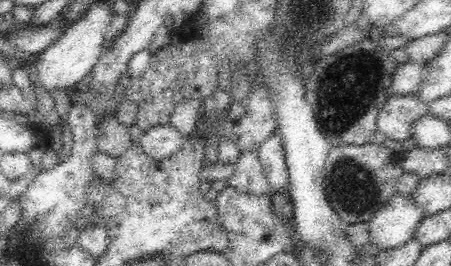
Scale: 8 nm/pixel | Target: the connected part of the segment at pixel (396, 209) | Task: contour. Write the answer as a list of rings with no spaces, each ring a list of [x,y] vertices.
[[[396,193],[369,220],[371,243],[377,244],[381,250],[398,248],[414,238],[414,232],[424,217],[412,195]]]

